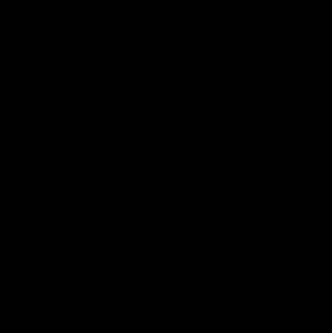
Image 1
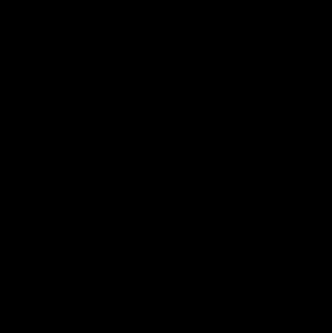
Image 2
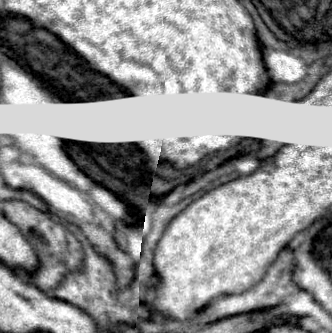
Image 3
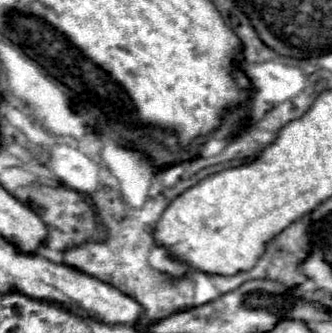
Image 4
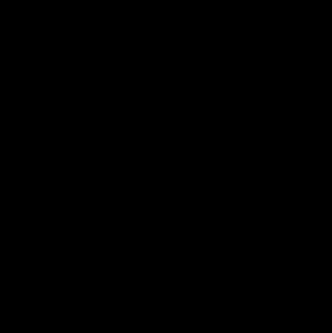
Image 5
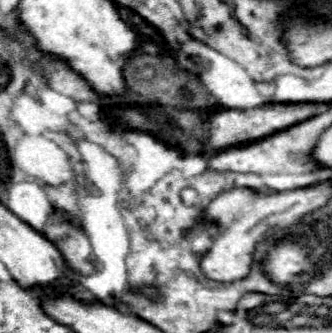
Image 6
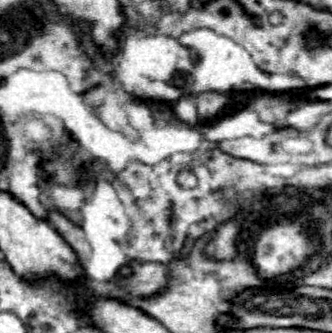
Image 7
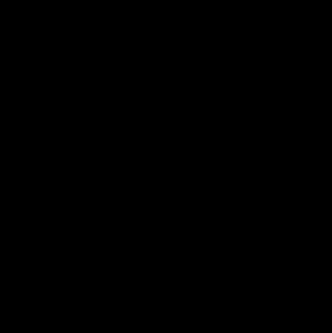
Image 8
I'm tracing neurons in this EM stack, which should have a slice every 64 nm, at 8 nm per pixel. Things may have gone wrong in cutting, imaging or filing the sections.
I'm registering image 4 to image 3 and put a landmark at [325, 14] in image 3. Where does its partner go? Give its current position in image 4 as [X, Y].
[319, 25]

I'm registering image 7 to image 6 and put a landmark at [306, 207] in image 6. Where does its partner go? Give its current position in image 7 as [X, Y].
[301, 197]

